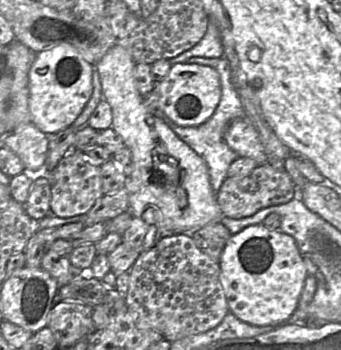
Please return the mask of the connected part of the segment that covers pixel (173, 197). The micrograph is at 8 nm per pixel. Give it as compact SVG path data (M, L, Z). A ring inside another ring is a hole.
M114 46L97 63L99 78L106 100L112 110L112 128L123 139L133 156L133 172L127 178L125 187L129 192L129 211L133 217L140 217L149 224L155 224L161 237L179 233L191 235L203 226L219 222L223 217L217 203L217 193L211 187L208 168L204 160L159 117L152 113L139 93L134 76L136 63L122 46Z

